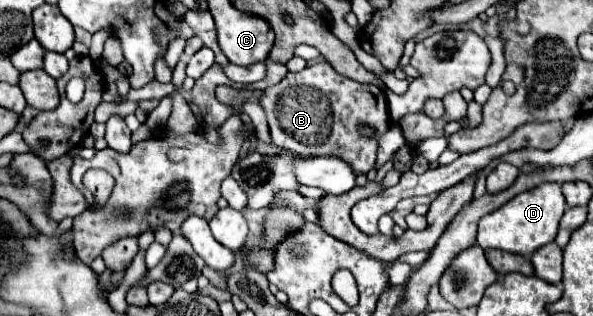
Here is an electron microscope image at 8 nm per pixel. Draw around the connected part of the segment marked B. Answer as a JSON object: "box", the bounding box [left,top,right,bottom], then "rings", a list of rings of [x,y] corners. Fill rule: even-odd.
{"box":[258,63,390,175],"rings":[[[328,63],[288,73],[278,85],[268,87],[258,103],[266,113],[274,145],[304,157],[340,157],[342,161],[348,161],[358,175],[368,173],[374,167],[376,141],[386,133],[390,119],[386,95],[380,87],[352,81],[336,73]],[[362,123],[374,127],[376,135],[370,139],[362,137],[358,131],[358,125]]]}

